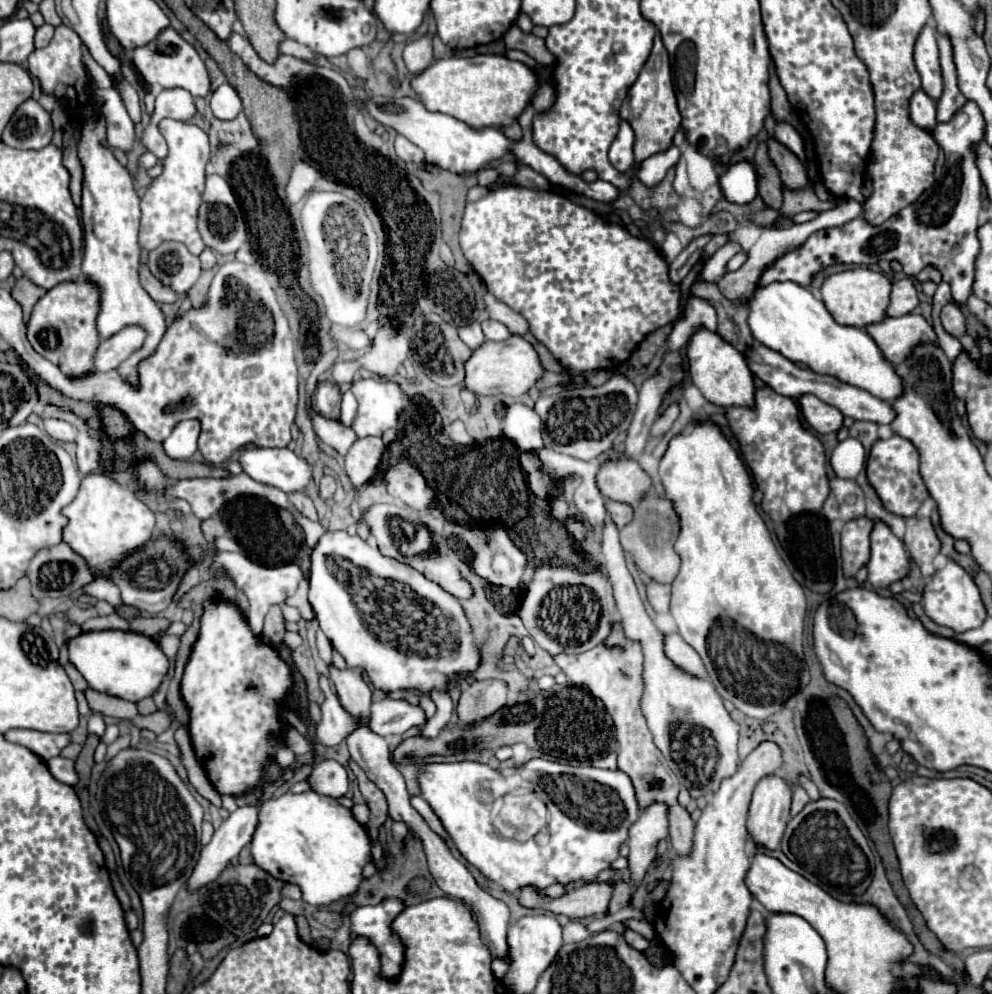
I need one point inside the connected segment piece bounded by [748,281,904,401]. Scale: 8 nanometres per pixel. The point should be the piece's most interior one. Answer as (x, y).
(786, 317)

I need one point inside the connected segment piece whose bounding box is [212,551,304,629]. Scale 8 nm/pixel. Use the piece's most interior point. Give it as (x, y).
(265, 586)

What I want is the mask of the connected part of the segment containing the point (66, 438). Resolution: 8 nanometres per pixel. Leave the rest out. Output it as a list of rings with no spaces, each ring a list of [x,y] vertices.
[[[48,419],[48,421],[44,421],[44,427],[46,427],[48,435],[54,437],[56,441],[64,441],[64,443],[72,443],[72,441],[76,441],[76,429],[74,429],[72,425],[68,425],[66,421]]]

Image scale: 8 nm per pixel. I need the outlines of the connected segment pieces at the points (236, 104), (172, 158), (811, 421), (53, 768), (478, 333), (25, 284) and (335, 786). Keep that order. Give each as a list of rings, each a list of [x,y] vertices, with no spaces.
[[[228,83],[220,85],[210,99],[212,111],[218,119],[236,119],[238,113],[242,111],[242,99],[238,97],[236,89]]]
[[[174,119],[160,121],[160,133],[168,143],[168,155],[164,157],[164,171],[152,181],[148,191],[140,201],[142,219],[140,219],[140,245],[154,249],[160,241],[180,241],[190,253],[200,255],[204,241],[198,231],[198,209],[202,205],[202,193],[205,188],[205,167],[210,157],[208,135],[192,125]]]
[[[802,395],[798,399],[798,405],[802,417],[816,433],[834,433],[842,427],[844,415],[836,407],[820,401],[816,395]]]
[[[58,755],[58,757],[48,759],[46,767],[52,773],[52,777],[64,785],[74,785],[78,781],[78,775],[74,771],[74,761],[70,761],[70,759],[64,759]]]
[[[478,321],[460,327],[460,329],[458,329],[458,337],[460,337],[470,349],[474,349],[476,345],[482,345],[482,341],[484,341],[484,335],[482,335],[482,329],[480,329],[480,323],[478,323]]]
[[[22,275],[20,279],[16,279],[16,283],[14,283],[10,295],[14,297],[16,303],[20,303],[22,311],[24,311],[24,323],[28,323],[30,313],[32,313],[36,301],[38,301],[44,293],[46,293],[46,289],[40,287],[40,285],[36,285],[36,283],[32,283],[28,277]]]
[[[324,759],[314,767],[314,771],[310,775],[310,785],[320,795],[328,795],[328,797],[336,797],[336,799],[344,797],[348,791],[346,769],[338,761]]]

